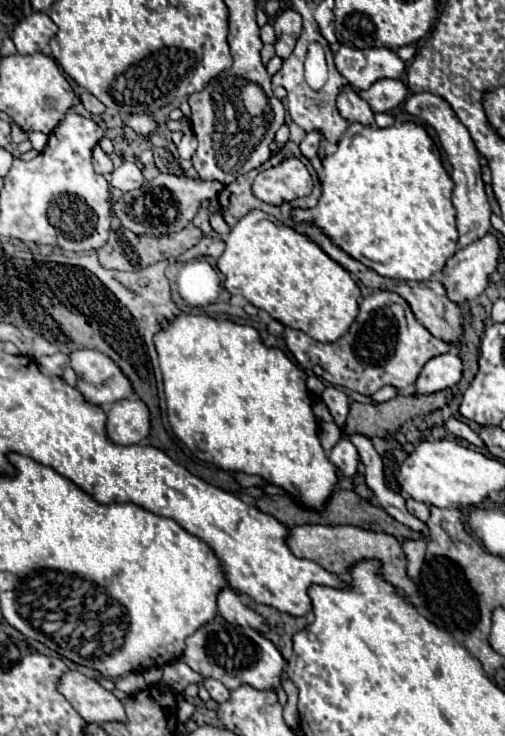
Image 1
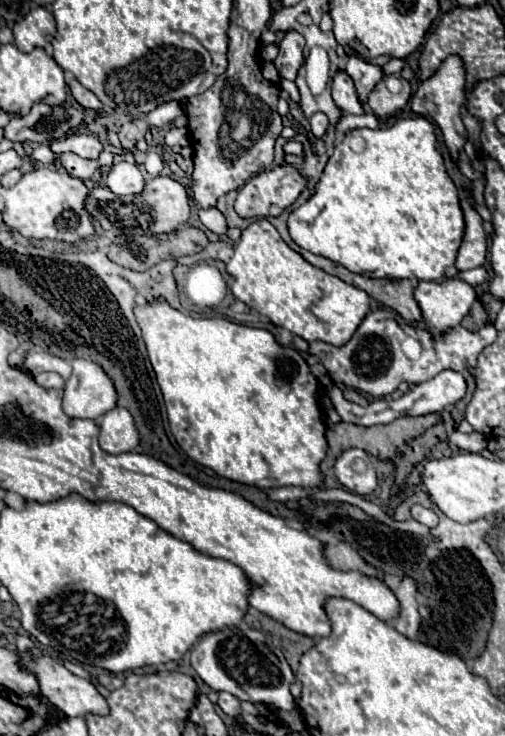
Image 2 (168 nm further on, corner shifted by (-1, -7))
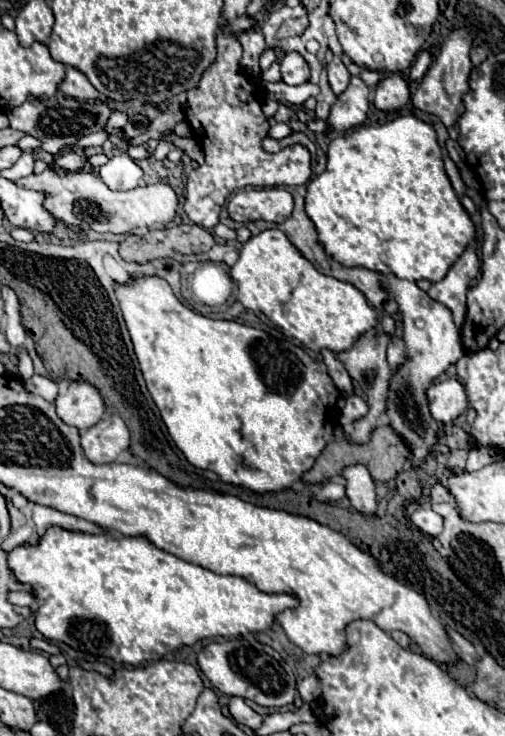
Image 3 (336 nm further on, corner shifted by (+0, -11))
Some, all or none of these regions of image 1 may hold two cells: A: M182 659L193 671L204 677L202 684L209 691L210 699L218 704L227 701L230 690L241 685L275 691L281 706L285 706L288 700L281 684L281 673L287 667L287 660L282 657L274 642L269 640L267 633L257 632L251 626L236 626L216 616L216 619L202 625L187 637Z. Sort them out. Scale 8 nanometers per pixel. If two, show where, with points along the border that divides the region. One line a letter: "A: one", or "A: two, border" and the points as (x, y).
A: two, border (204, 679), (207, 677), (216, 678), (230, 689)

